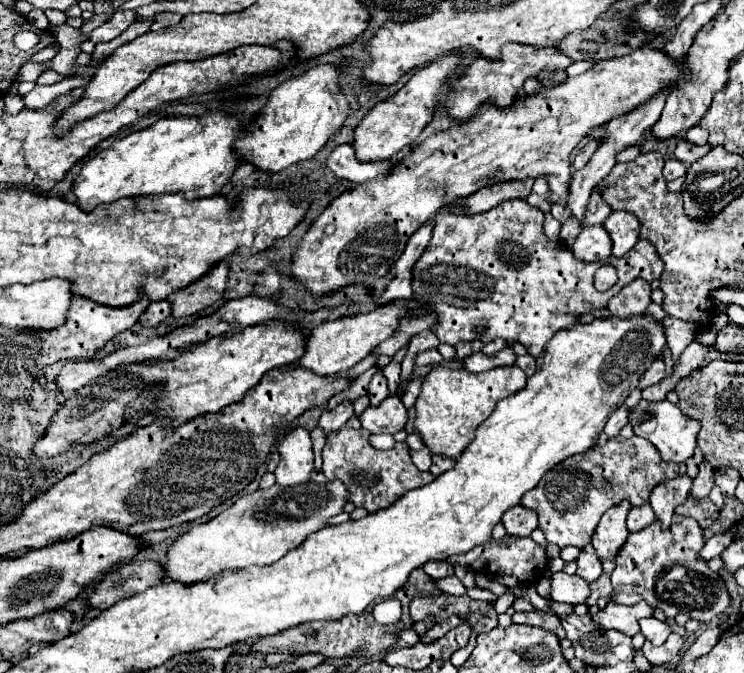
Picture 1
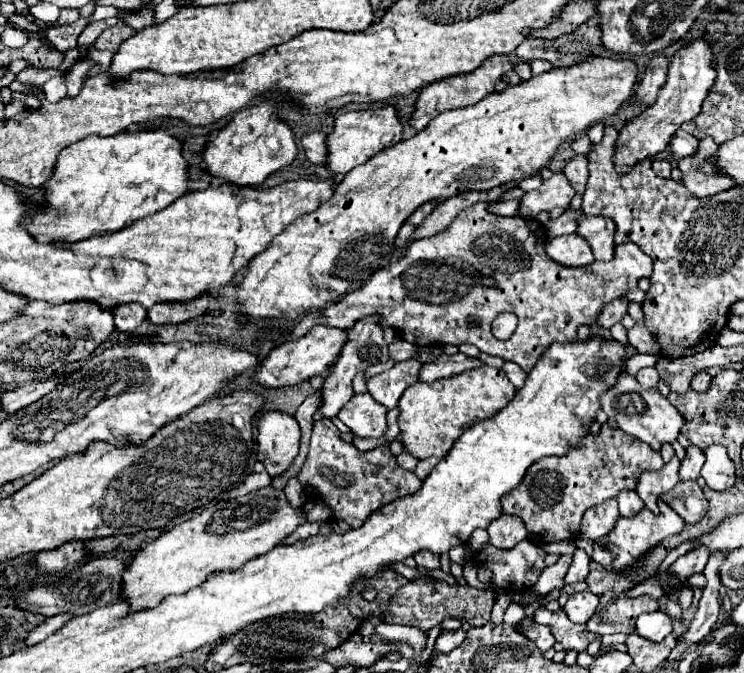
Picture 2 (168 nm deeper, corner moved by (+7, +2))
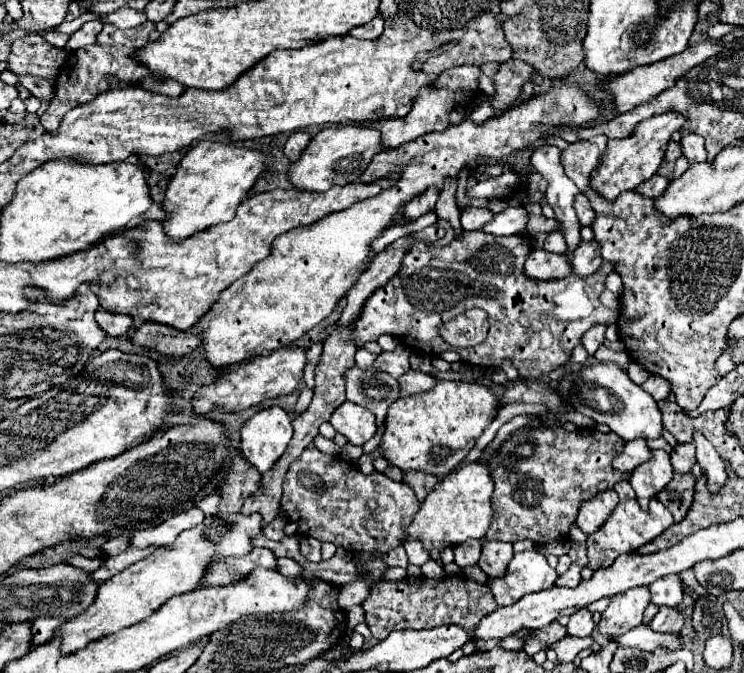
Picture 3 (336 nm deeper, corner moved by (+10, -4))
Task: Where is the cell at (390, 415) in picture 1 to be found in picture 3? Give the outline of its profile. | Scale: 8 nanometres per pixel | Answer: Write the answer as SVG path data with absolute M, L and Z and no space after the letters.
M344 401L330 417L330 423L352 445L364 445L376 433L374 415L352 401Z

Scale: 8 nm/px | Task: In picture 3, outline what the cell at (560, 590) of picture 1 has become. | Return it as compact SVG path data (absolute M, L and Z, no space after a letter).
M584 607L584 609L578 609L574 615L570 615L570 621L568 621L568 635L570 637L588 637L592 631L594 631L594 621L592 621L592 613Z

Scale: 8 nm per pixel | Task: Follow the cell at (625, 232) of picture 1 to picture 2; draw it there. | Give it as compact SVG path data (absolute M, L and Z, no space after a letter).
M583 215L577 219L577 235L581 235L597 261L609 261L613 259L613 233L615 233L615 223L607 217L589 217Z

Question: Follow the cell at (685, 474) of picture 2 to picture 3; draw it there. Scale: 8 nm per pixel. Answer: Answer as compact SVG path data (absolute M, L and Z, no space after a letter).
M678 443L678 447L674 447L670 459L672 459L672 467L676 473L690 473L690 469L696 463L694 443Z

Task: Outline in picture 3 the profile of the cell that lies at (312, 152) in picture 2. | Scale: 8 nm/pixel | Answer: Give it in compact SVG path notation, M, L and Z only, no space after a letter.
M292 133L290 137L288 137L288 141L286 141L286 145L284 145L284 153L292 159L292 161L298 161L300 157L302 157L302 153L304 153L304 149L308 147L308 143L310 143L310 135L308 133Z

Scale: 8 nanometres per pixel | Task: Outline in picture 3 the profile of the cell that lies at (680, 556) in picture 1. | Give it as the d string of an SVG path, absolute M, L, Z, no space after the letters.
M636 499L634 501L620 501L616 505L614 513L610 515L610 519L606 521L606 525L602 525L602 529L598 529L598 533L588 535L588 541L586 541L586 547L588 547L588 567L592 571L596 571L600 567L612 565L618 555L632 553L638 547L646 545L648 541L654 541L670 525L674 525L674 517L658 499L650 501L650 509L648 511L642 511Z

